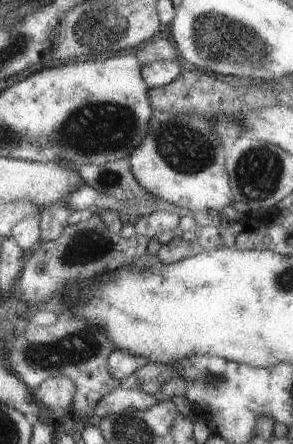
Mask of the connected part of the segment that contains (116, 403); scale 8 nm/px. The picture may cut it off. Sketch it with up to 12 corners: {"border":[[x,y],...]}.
{"border":[[118,387],[98,403],[95,421],[160,405],[152,393]]}

